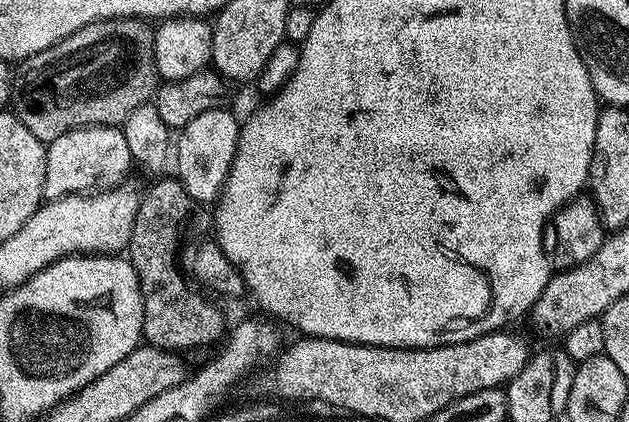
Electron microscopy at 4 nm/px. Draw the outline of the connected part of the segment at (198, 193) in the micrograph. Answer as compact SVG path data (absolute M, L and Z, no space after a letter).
M218 108L205 110L205 114L197 114L197 118L193 118L193 122L186 124L178 133L177 143L173 148L173 164L179 167L177 179L185 186L192 201L218 200L219 191L223 188L235 157L240 127L240 121L235 121L231 110Z

